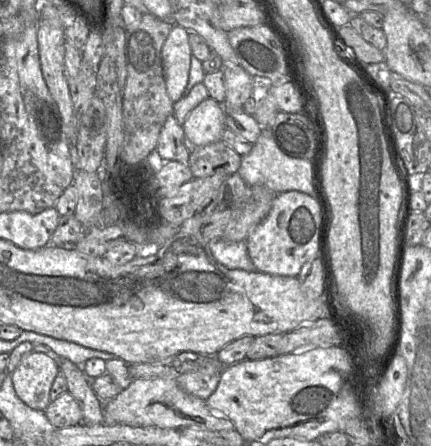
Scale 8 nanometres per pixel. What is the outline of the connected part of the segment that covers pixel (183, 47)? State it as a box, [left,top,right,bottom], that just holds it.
[161,24,193,102]

